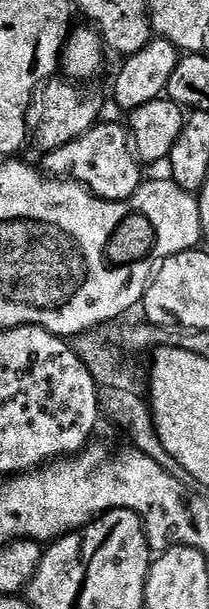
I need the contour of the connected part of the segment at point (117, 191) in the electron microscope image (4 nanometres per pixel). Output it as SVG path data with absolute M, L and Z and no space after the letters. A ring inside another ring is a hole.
M100 122L81 134L81 138L46 153L42 159L41 168L46 175L82 184L90 195L98 196L101 200L130 201L131 195L145 180L145 176L139 173L141 164L129 143L124 125L122 128L119 124Z

